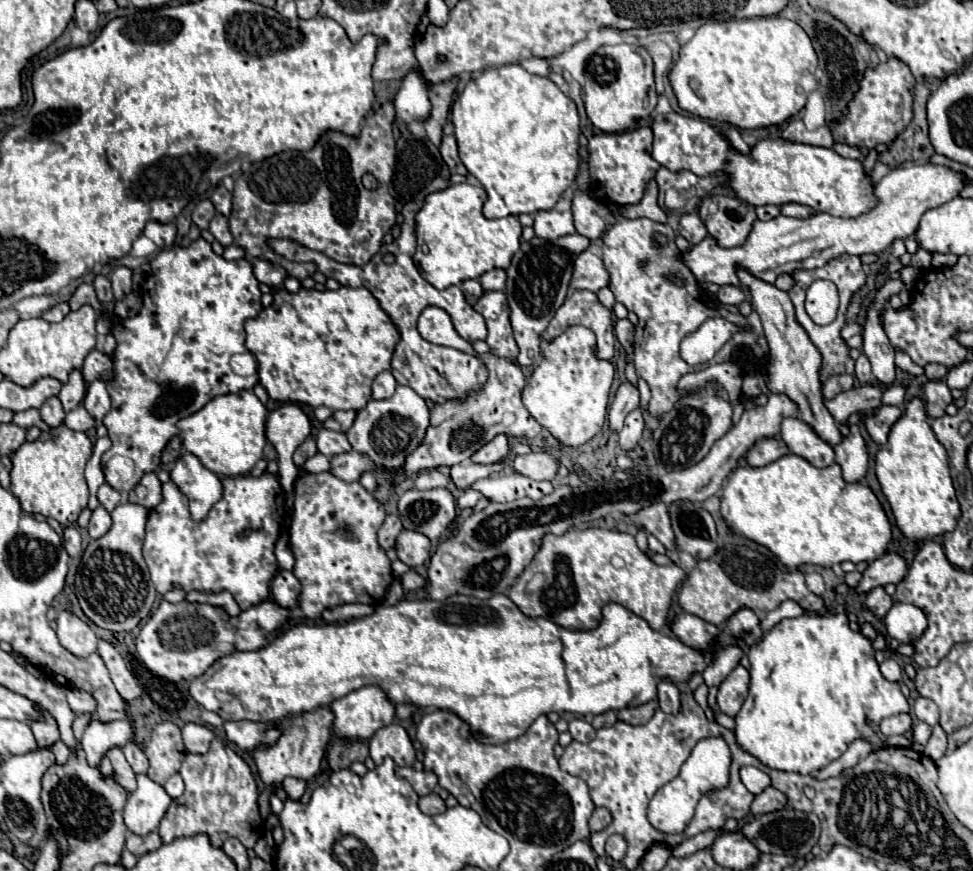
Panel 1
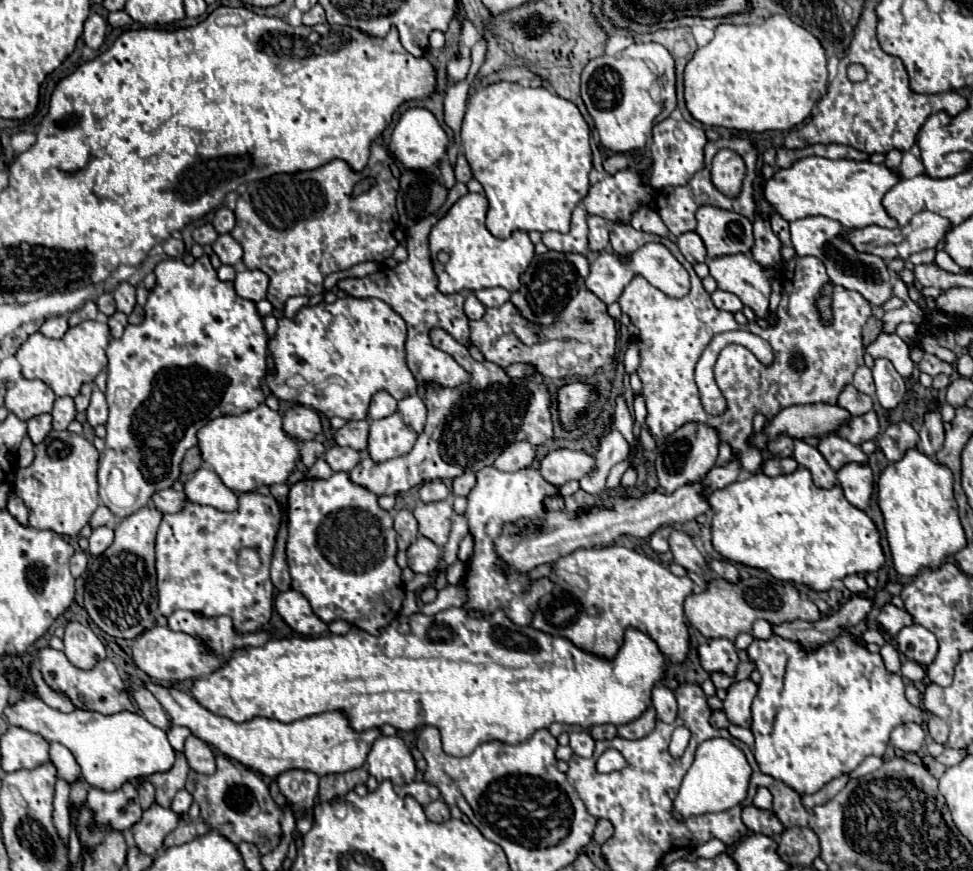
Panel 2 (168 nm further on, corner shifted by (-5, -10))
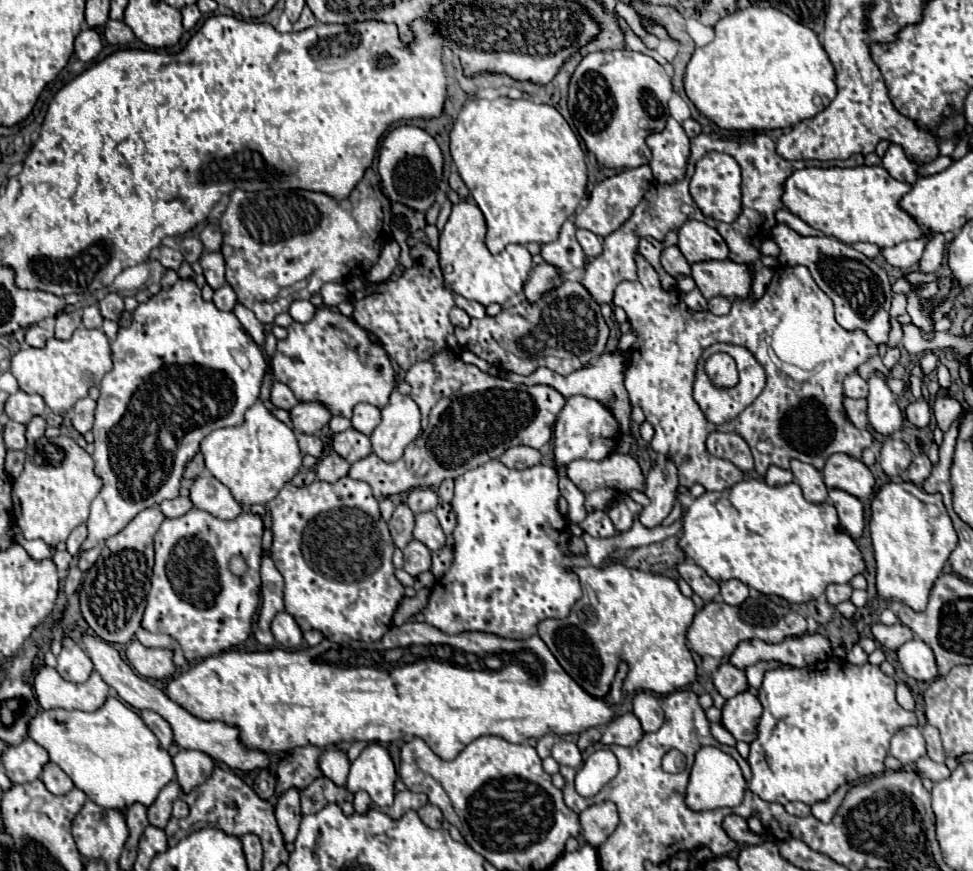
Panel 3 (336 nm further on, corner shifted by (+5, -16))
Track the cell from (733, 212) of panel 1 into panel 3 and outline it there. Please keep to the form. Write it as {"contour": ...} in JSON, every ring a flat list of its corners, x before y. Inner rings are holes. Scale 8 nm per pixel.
{"contour":[[688,220,678,230,678,248,688,264,704,260,726,260,730,252,724,238,714,228,698,220]]}

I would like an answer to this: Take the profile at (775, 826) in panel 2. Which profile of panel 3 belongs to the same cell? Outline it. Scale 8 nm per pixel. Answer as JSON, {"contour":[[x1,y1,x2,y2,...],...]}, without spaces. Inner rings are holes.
{"contour":[[732,814,732,816,726,816,726,818,722,820,722,828,726,830,726,834,728,834,732,840,736,840,736,842,740,842,740,844,746,844,746,846,762,844,764,840,774,840,770,834,766,834,766,838,756,836,754,832,748,830,748,824,746,824,744,818,734,816,734,814]]}

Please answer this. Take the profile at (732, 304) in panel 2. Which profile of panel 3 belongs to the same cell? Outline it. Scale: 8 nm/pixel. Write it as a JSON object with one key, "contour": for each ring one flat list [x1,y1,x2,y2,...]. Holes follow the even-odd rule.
{"contour":[[714,296,712,300,708,300,708,310,712,314,728,314,730,312,730,300,726,296]]}

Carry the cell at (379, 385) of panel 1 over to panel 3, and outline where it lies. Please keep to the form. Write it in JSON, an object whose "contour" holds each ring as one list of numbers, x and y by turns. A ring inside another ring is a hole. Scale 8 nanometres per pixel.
{"contour":[[356,404,354,406,352,426,358,432,370,436,378,424,380,424,380,410,376,406,370,406,370,404]]}

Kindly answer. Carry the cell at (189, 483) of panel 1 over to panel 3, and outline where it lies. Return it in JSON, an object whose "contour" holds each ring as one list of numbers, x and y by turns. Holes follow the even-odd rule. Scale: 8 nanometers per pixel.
{"contour":[[202,474,190,488,190,500,196,508,210,512,216,518,232,520,242,514,242,506,234,500,230,490,210,474]]}

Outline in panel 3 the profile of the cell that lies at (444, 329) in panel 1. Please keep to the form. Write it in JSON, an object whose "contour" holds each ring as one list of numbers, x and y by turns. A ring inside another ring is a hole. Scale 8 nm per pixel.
{"contour":[[444,350,432,356,426,362,416,362,404,376,404,382,410,384,410,398,418,404,422,412,422,432,420,436,406,446,404,456,398,462,384,462,376,454,370,454,358,462,352,464,348,476,354,480,368,482,374,496,386,498,392,494,400,494,412,488,430,488,438,486,446,478,458,478,462,472,476,468,492,458,500,458,502,452,506,452,512,446,524,444,532,448,542,448,552,438,552,426,556,424,556,418,560,410,566,404,566,398,544,384,536,386,524,386,514,384,510,380,484,374,472,364,464,364,454,352]]}

